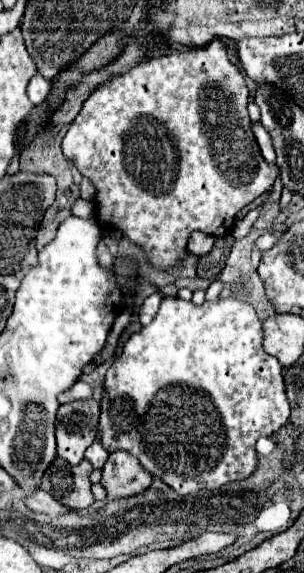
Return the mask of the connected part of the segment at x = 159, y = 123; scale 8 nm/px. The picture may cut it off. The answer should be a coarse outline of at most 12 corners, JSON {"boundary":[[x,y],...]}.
{"boundary":[[226,43],[138,63],[62,139],[150,263],[270,191]]}

